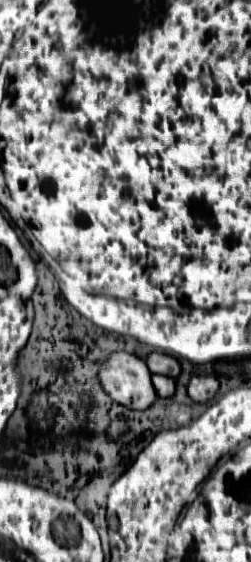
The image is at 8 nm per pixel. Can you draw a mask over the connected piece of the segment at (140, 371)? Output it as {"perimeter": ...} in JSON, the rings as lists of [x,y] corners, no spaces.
{"perimeter":[[[125,351],[107,355],[99,367],[99,381],[105,393],[127,409],[143,411],[157,397],[145,361]]]}

